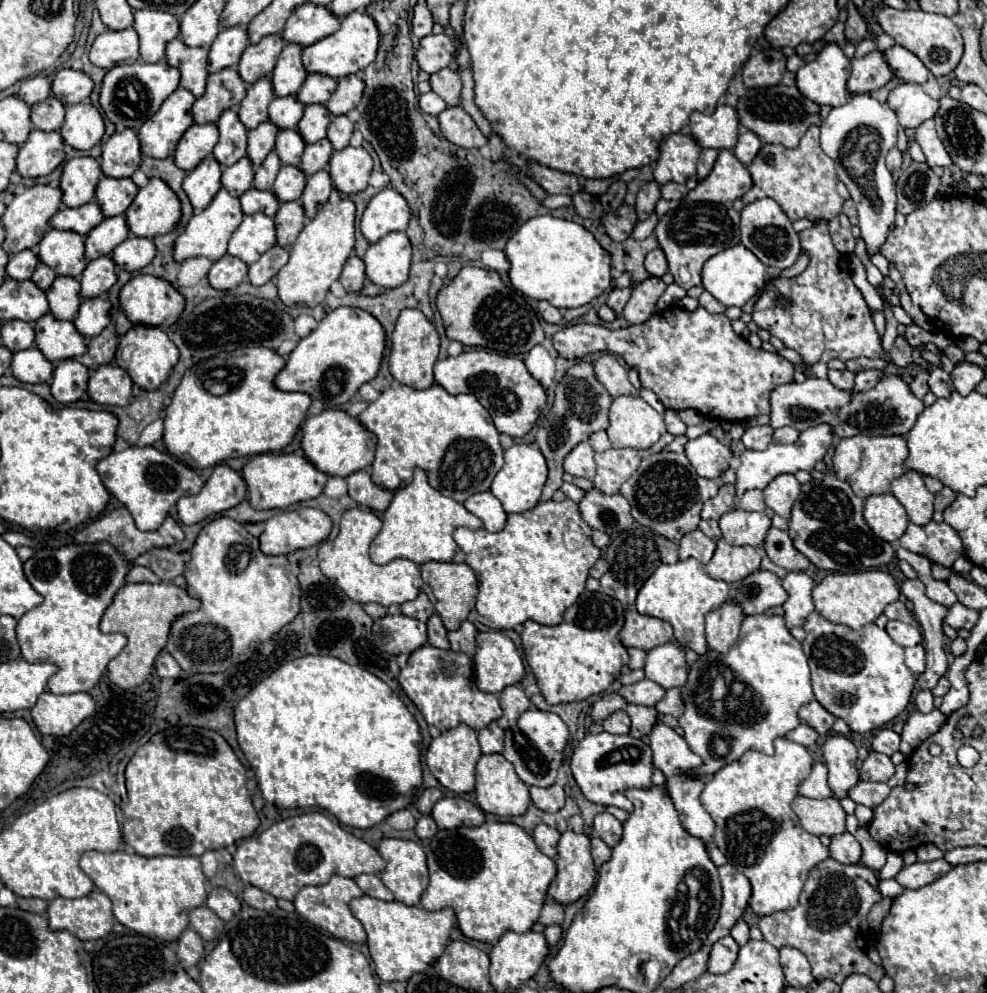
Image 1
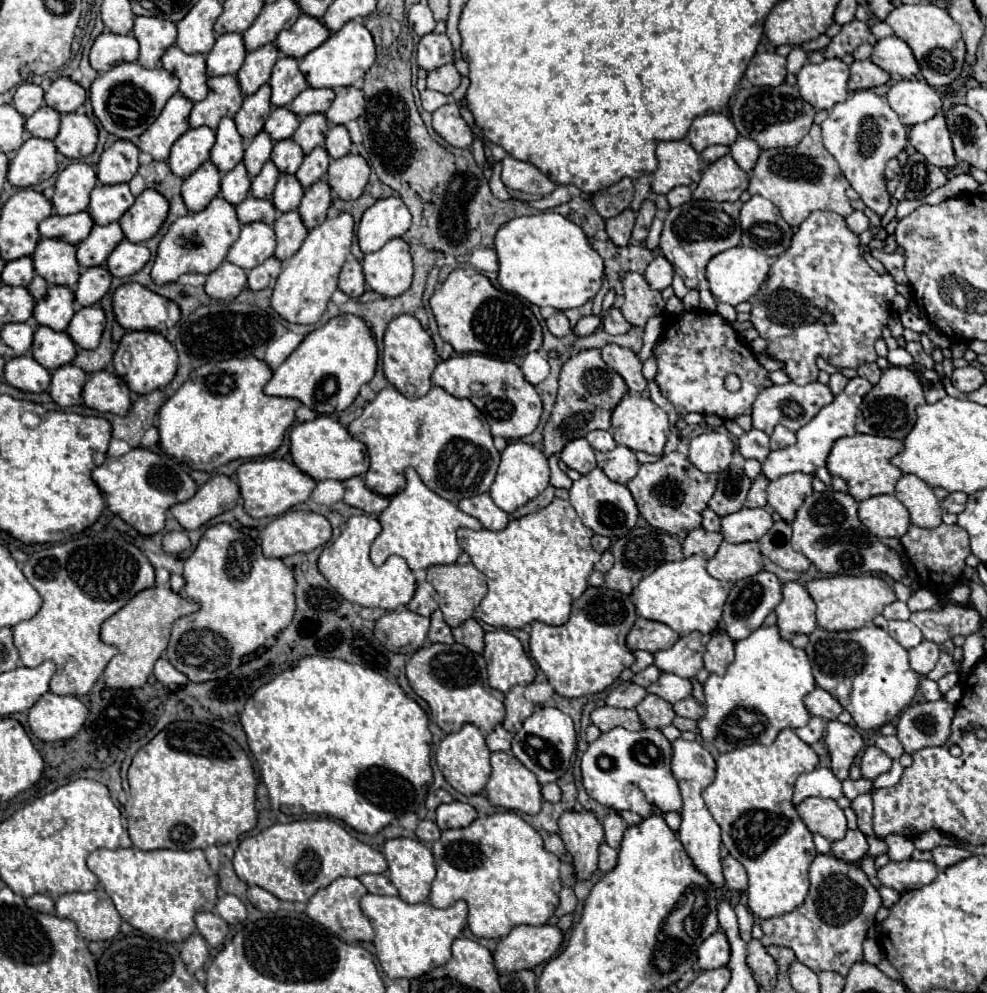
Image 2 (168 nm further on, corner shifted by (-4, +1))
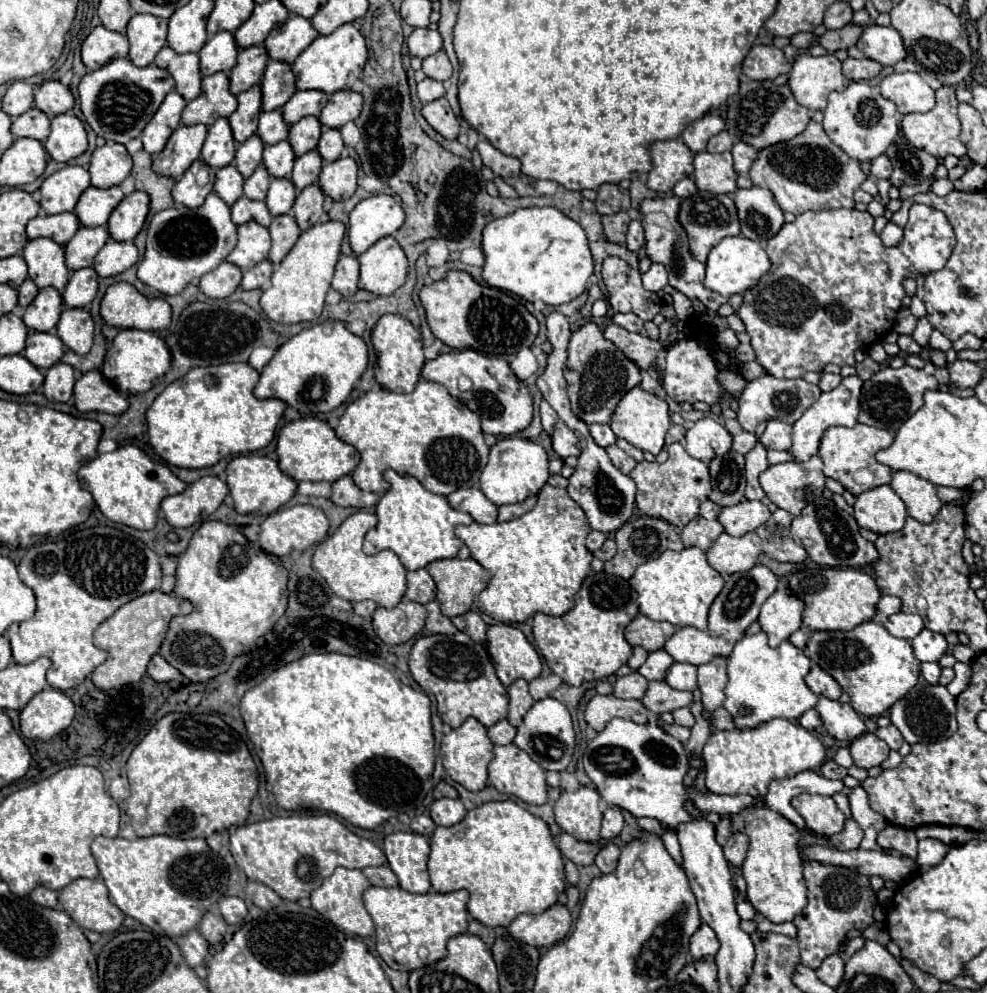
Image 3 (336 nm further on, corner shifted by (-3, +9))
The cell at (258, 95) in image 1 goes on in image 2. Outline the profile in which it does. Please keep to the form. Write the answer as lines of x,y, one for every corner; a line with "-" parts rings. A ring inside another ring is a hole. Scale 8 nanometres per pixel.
265,84
255,94
243,98
243,106
237,112
237,116
233,118
237,132
241,134
243,140
251,140
263,130
263,124
265,124
267,116
271,114
269,96
271,96
271,88
269,88
269,84

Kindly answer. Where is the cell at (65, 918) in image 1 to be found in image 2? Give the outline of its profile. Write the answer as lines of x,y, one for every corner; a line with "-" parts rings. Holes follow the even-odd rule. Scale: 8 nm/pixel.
103,888
91,892
69,892
55,902
55,914
77,924
79,934
89,940
109,940
119,932
121,916

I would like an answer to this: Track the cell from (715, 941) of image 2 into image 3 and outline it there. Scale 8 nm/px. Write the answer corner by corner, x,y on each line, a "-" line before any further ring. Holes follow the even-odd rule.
702,924
690,938
690,954
692,958
700,960
704,956
714,956
714,952
718,952
718,938
708,924

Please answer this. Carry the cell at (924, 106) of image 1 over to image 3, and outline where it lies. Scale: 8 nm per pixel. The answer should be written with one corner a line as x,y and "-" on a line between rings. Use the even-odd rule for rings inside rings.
894,72
880,82
882,96
898,106
900,114
928,112
934,108
934,90
918,72

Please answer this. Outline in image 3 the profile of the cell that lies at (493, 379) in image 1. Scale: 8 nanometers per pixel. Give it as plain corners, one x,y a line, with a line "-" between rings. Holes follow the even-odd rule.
472,348
468,350
454,350
440,354
434,360
428,360
422,368
422,376
430,382
438,382
448,388
448,392
464,402
472,412
476,412
482,420
484,434
496,434
496,436
510,436
520,430
524,430
532,422
534,414
534,402
532,396
522,380
518,380
510,368
510,364
504,358
486,356
482,352
476,352
-
468,376
472,380
470,392
458,390
458,378

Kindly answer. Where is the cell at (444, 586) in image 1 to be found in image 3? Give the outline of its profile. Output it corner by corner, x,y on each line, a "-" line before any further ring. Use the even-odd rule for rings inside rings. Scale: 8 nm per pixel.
474,558
434,560
426,570
436,582
436,600
440,602
442,614
448,618
466,614
490,580
490,574

